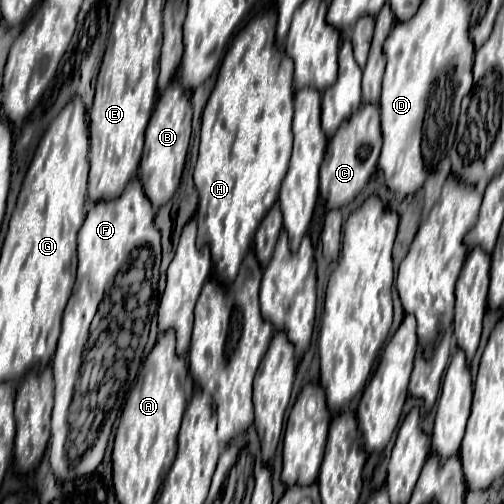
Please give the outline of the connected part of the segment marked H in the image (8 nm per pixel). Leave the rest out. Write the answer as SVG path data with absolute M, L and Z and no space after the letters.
M273 7L255 16L251 22L247 22L247 26L233 38L231 48L221 62L215 88L203 110L199 158L195 166L195 188L199 192L197 244L209 244L215 280L225 286L229 286L235 280L245 252L253 246L255 228L259 226L267 210L273 206L273 202L277 200L279 186L285 176L285 168L289 164L289 152L293 144L293 134L291 134L293 94L295 94L293 60L289 60L287 54L281 54L277 72L273 76L272 70L279 58L279 52L275 48L276 24L277 14Z

